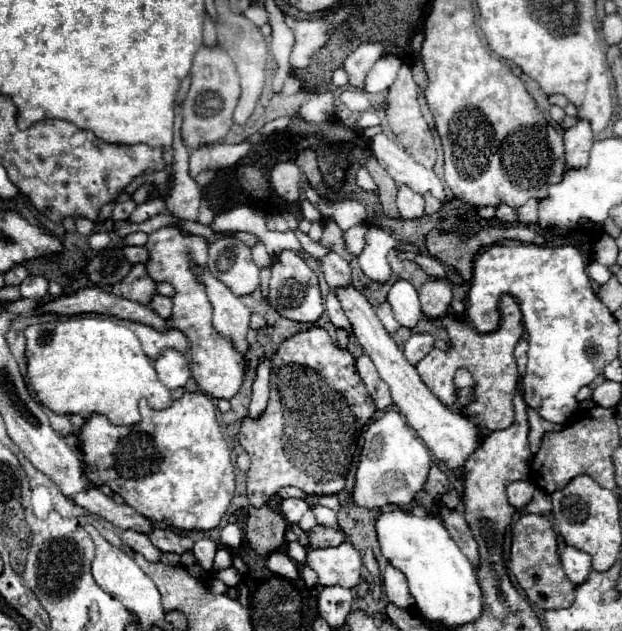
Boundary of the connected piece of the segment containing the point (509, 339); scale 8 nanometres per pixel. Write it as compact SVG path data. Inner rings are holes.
M430 280L418 290L420 302L422 302L422 312L428 318L434 318L436 326L444 326L450 336L450 350L432 350L428 356L424 356L416 364L416 372L420 374L422 382L434 392L434 396L450 406L456 400L456 390L454 390L454 372L458 368L468 368L472 376L476 378L476 400L464 408L464 414L478 426L488 428L488 430L502 430L512 424L514 418L514 408L512 408L512 396L516 390L516 358L514 358L514 346L520 340L524 326L522 326L522 314L516 304L516 300L510 294L504 294L500 298L500 326L494 332L480 334L476 332L468 322L458 320L450 314L450 300L452 300L452 290L448 282L442 280Z

